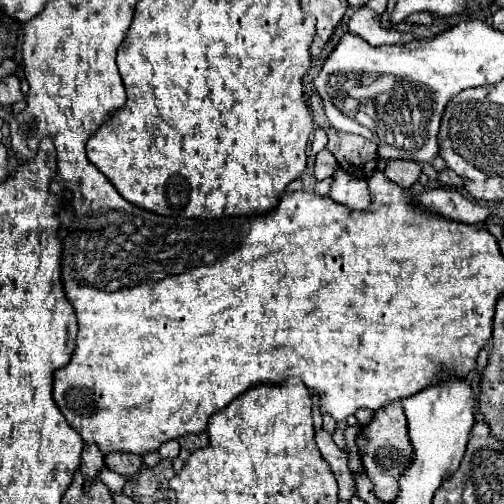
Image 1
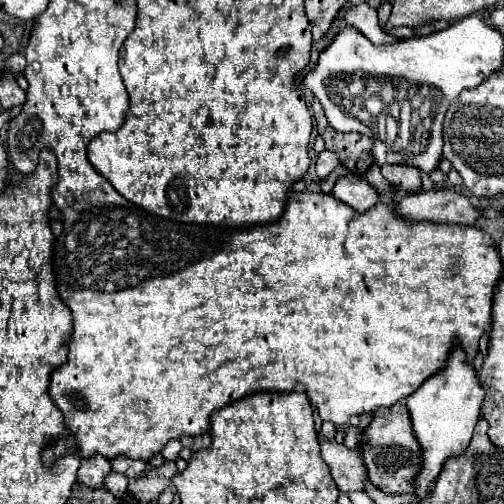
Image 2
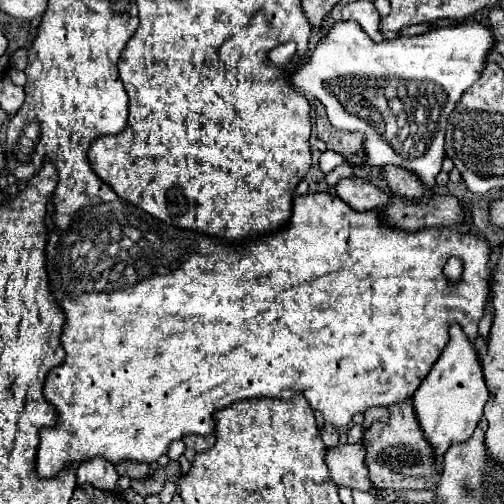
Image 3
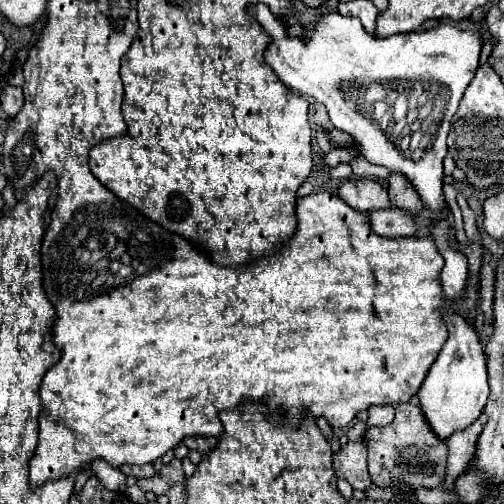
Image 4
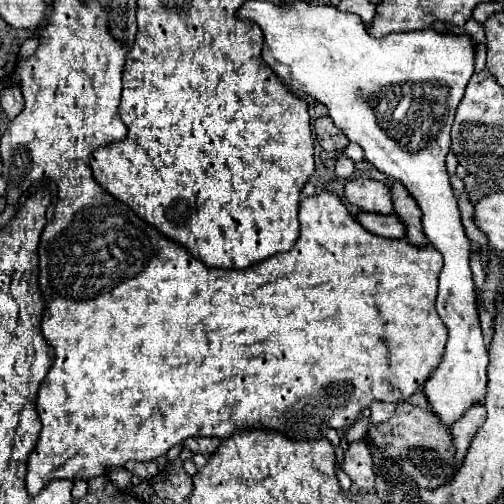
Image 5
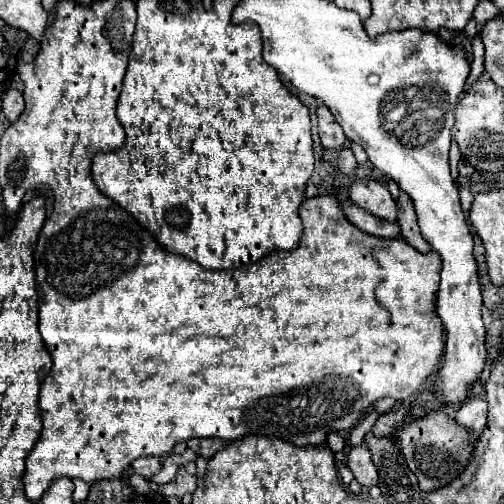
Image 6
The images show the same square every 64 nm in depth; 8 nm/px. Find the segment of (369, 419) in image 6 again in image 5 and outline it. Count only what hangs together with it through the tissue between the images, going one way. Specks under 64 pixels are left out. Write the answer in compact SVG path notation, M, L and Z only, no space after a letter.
M358 418L358 420L356 420L356 422L354 422L350 428L348 428L348 434L346 434L348 442L364 440L364 438L366 438L368 428L370 428L370 420L366 420L366 418Z

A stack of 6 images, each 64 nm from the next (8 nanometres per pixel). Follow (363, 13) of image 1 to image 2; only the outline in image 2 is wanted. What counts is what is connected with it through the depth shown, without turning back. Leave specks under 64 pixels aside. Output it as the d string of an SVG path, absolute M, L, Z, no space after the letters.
M358 4L346 10L346 24L362 32L372 44L390 44L400 38L384 32L378 24L378 12L368 4Z

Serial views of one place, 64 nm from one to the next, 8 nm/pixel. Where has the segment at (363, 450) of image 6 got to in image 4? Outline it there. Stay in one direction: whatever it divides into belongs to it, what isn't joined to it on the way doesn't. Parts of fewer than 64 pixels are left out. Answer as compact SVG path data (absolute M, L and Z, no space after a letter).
M348 442L340 448L340 452L332 454L332 468L338 478L344 478L352 484L352 488L370 488L372 480L366 468L366 448L364 442Z

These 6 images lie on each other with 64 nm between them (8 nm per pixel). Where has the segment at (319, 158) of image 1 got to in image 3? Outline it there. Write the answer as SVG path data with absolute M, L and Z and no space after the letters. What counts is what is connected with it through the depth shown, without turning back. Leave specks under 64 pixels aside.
M326 150L326 152L322 152L322 156L320 156L320 170L324 172L324 174L328 174L328 172L332 172L336 166L340 166L340 164L344 164L344 158L338 154L338 152L332 152L332 150Z

